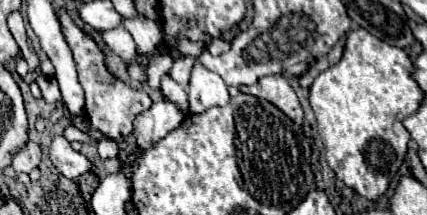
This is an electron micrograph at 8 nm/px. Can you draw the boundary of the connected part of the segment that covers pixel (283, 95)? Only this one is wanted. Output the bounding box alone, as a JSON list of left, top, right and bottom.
[240,76,304,126]

